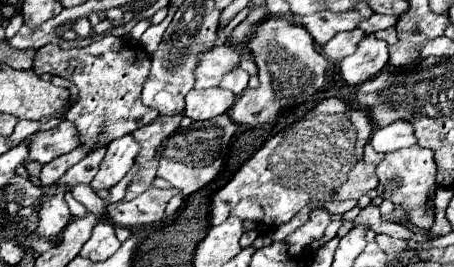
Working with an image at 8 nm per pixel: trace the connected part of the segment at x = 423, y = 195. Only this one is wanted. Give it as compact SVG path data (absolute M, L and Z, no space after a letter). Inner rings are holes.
M413 145L407 149L397 149L393 153L385 153L383 161L375 167L375 173L379 177L379 185L377 185L379 197L391 201L395 207L401 207L405 211L405 217L419 229L431 229L433 219L435 219L433 195L437 189L433 151Z

